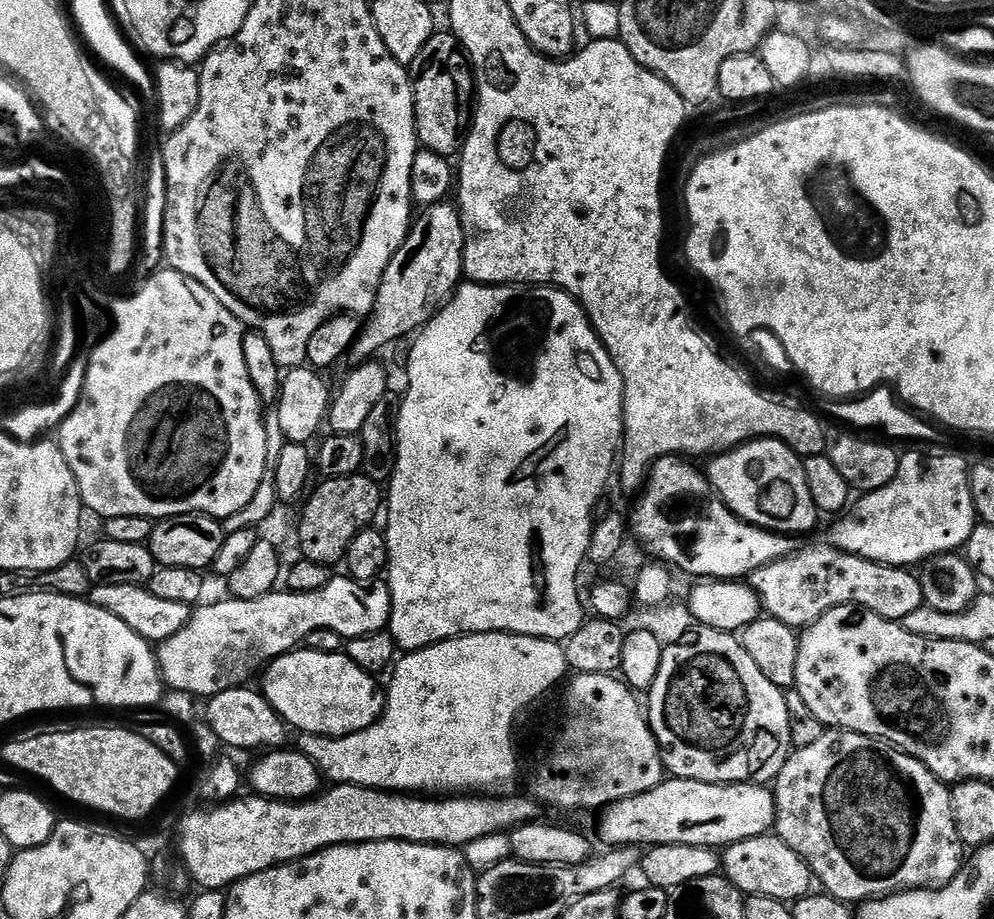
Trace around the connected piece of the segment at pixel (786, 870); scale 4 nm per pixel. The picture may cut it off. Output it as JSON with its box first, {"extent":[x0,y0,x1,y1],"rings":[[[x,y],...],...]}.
{"extent":[722,834,814,902],"rings":[[[775,834],[746,838],[727,845],[722,852],[722,872],[745,897],[765,896],[795,902],[809,895],[814,888],[814,877],[807,862]]]}

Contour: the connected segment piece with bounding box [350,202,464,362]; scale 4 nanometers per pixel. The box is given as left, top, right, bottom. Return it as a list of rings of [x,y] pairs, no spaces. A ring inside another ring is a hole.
[[[441,202],[427,205],[415,217],[408,229],[408,237],[390,258],[386,274],[380,283],[374,310],[363,321],[360,333],[352,342],[350,356],[356,362],[368,362],[375,352],[387,344],[396,344],[403,336],[419,333],[424,325],[452,298],[464,276],[464,231],[460,210],[455,203]]]

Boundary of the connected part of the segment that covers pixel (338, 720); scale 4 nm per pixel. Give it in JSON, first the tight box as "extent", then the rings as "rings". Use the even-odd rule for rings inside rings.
{"extent":[262,650,385,736],"rings":[[[293,650],[263,669],[262,691],[268,705],[284,719],[284,723],[297,728],[297,733],[309,736],[349,736],[358,730],[366,730],[384,712],[385,693],[376,685],[377,677],[362,670],[346,654],[322,654],[307,650]]]}

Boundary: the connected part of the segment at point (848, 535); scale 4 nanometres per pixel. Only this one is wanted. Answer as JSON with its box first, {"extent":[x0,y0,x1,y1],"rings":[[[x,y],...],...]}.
{"extent":[831,451,978,569],"rings":[[[905,451],[900,458],[898,474],[894,474],[894,482],[882,486],[882,490],[863,493],[851,505],[850,511],[837,519],[841,520],[832,528],[831,547],[875,564],[906,569],[923,565],[934,556],[947,556],[963,549],[978,523],[974,498],[970,494],[969,475],[969,461],[960,456],[931,456],[928,452]]]}

